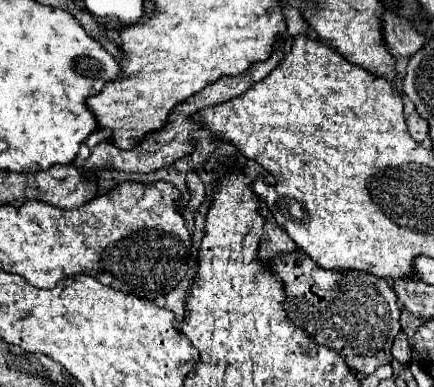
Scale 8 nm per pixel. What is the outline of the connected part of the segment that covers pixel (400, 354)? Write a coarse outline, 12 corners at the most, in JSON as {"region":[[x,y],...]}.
{"region":[[403,330],[393,340],[393,354],[403,364],[411,360],[411,348]]}

